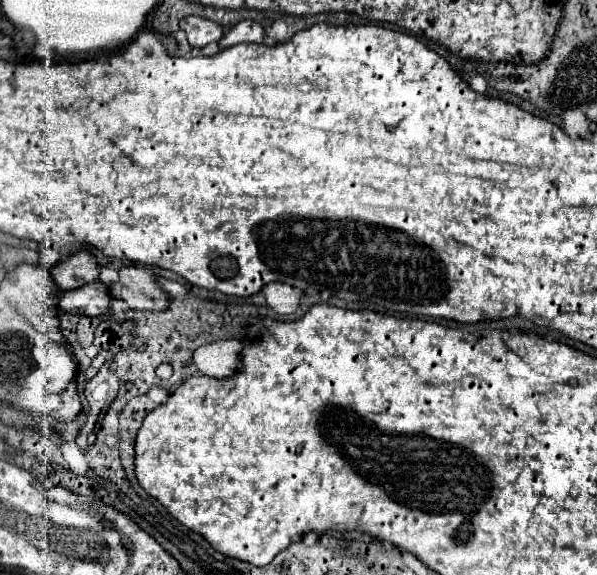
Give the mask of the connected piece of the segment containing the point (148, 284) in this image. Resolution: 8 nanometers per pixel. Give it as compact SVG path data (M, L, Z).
M123 267L119 281L109 285L111 297L123 299L131 309L161 311L167 309L169 295L157 285L155 275L143 267Z

